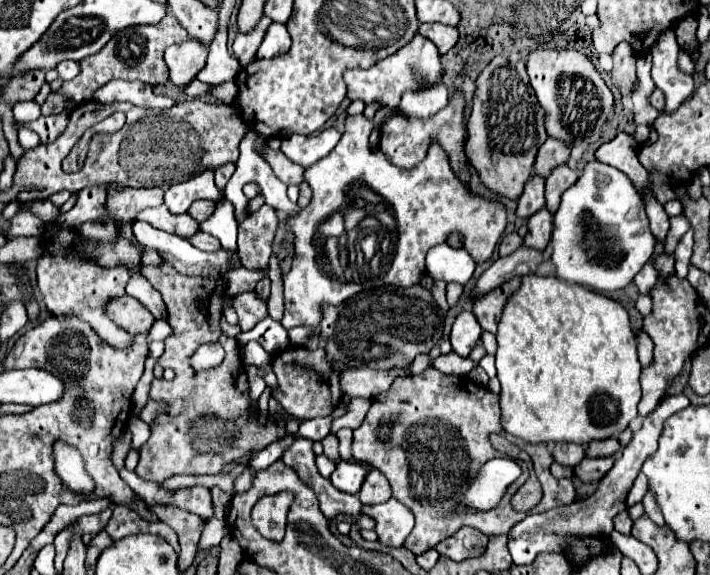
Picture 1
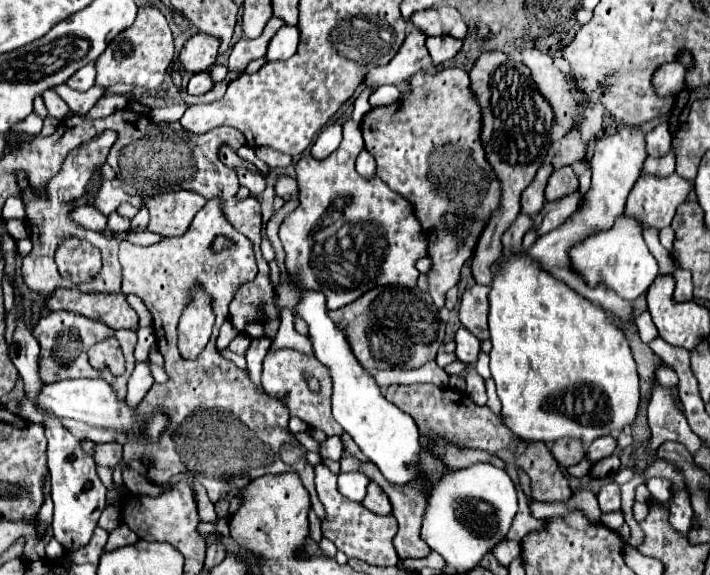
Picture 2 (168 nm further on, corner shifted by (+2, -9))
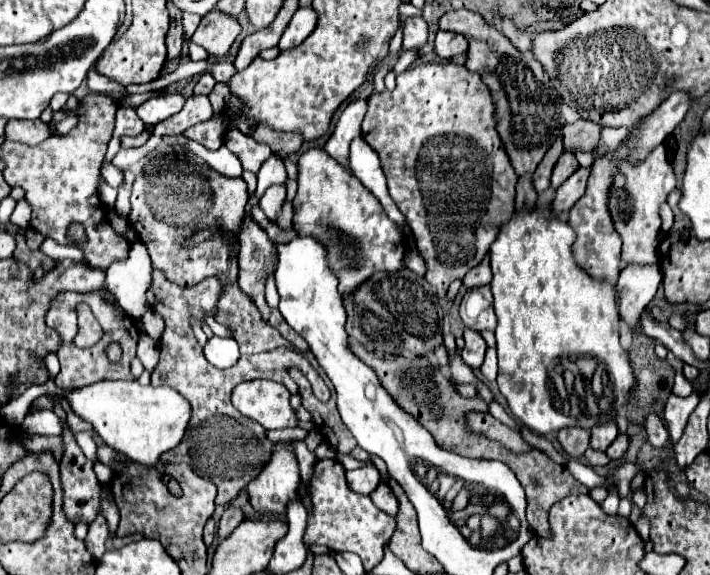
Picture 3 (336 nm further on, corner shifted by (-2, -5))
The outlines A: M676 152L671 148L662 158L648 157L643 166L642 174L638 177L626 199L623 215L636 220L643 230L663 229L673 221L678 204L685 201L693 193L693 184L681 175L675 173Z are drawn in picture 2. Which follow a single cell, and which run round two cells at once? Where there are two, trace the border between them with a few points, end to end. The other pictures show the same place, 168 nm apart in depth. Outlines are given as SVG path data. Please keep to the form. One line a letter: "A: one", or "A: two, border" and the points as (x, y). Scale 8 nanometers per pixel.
A: two, border (674, 172), (666, 176), (653, 173), (642, 174)

